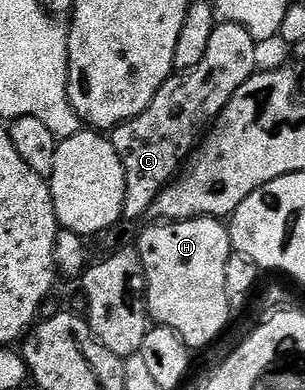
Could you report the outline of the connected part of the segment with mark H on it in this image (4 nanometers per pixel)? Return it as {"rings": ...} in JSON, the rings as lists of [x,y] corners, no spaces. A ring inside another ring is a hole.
{"rings":[[[218,217],[182,219],[178,223],[158,221],[155,227],[146,227],[136,242],[136,250],[146,270],[146,307],[150,318],[159,327],[167,327],[182,338],[187,347],[206,347],[230,323],[232,312],[224,276],[231,253],[230,233],[227,224]]]}

